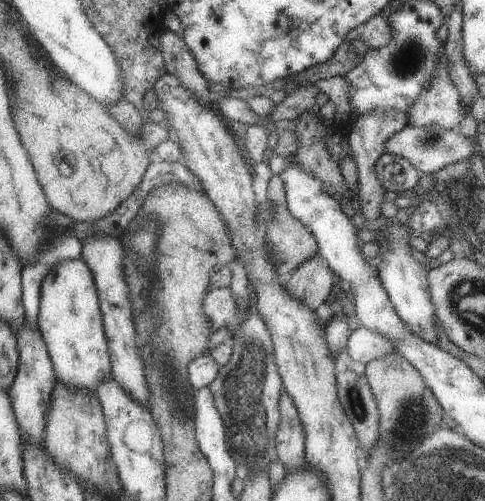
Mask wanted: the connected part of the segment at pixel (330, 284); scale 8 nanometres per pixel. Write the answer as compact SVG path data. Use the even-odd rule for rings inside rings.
M308 258L292 273L284 290L315 311L323 302L331 301L339 286L336 274L324 259Z

